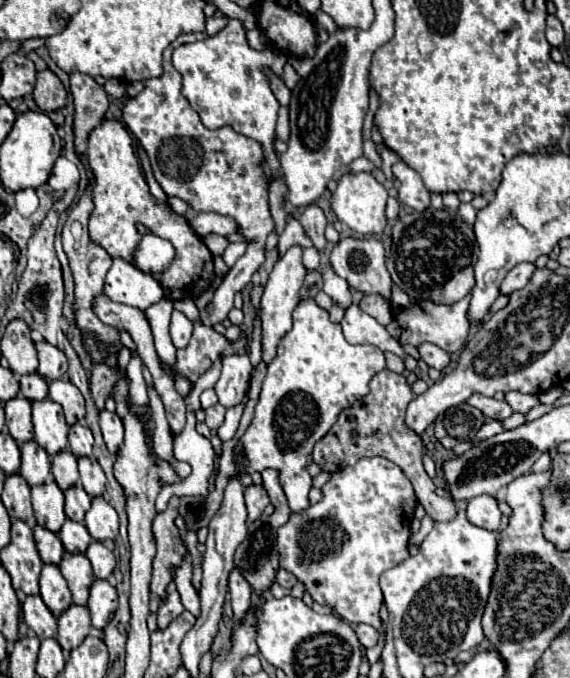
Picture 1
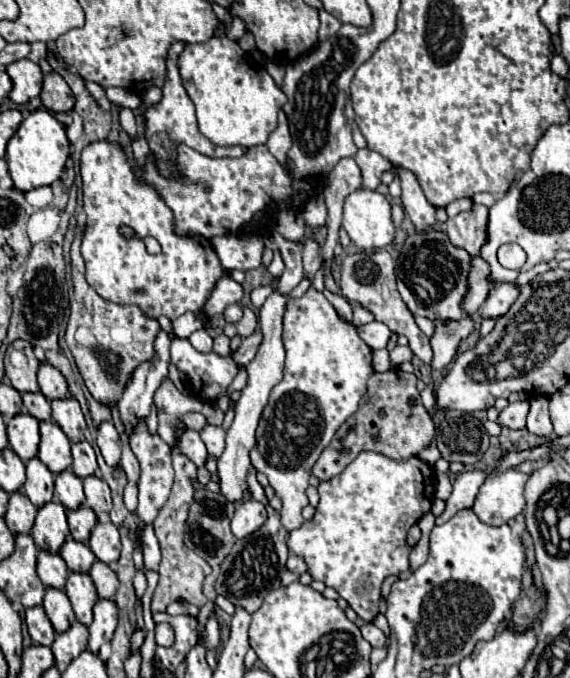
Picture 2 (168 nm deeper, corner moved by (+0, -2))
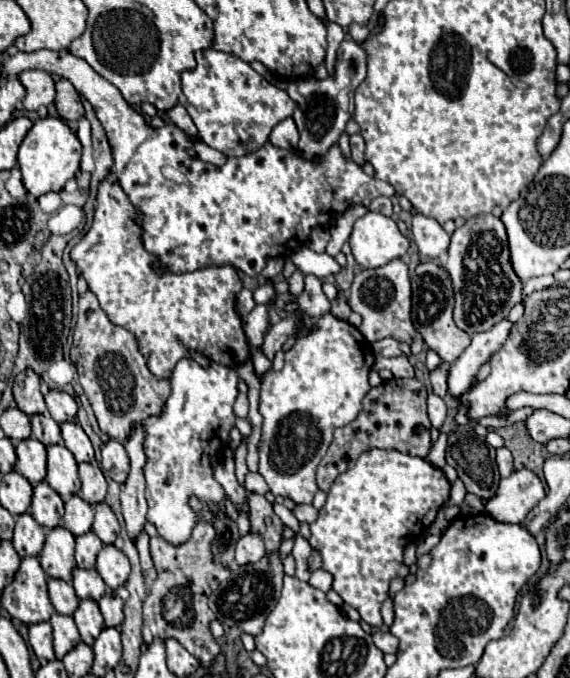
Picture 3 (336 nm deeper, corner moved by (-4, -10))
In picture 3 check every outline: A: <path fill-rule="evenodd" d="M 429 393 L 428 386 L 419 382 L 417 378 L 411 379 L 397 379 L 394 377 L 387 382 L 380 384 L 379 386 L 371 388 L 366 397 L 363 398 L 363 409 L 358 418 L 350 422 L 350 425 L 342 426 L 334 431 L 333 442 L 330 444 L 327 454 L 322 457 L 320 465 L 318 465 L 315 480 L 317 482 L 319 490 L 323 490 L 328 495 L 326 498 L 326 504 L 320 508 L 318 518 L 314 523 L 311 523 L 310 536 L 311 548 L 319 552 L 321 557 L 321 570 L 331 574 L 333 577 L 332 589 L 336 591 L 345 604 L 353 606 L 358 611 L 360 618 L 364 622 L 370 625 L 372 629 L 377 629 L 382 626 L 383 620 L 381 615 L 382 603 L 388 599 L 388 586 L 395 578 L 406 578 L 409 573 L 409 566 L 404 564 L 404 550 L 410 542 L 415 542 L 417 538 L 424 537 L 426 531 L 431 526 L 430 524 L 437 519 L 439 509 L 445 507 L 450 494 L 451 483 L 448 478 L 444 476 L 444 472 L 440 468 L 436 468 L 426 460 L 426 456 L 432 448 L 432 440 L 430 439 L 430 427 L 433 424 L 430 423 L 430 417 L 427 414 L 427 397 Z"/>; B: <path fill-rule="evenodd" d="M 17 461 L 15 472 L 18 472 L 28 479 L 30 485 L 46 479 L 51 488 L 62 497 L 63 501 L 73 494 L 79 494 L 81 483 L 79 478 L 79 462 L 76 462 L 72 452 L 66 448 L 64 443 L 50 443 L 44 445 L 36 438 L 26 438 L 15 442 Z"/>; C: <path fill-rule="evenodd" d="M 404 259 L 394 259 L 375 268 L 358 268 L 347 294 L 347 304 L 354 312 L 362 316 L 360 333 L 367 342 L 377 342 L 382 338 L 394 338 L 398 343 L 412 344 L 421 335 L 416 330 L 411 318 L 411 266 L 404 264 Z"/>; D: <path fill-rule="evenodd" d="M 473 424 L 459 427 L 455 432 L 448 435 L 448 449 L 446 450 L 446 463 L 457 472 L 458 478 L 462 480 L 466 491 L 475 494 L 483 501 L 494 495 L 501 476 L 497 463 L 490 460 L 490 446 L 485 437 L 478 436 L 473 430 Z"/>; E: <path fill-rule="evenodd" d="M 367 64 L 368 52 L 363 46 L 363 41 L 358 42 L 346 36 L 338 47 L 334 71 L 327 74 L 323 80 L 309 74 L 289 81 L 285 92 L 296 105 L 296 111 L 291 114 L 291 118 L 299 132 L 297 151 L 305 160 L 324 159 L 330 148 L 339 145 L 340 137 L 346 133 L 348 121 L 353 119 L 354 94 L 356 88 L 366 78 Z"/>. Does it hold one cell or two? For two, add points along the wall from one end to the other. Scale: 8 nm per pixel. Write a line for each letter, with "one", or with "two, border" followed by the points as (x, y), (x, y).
A: two, border (425, 459), (397, 449), (368, 449), (331, 484), (327, 493)
B: two, border (45, 445), (46, 462), (45, 478)
C: one
D: one
E: one

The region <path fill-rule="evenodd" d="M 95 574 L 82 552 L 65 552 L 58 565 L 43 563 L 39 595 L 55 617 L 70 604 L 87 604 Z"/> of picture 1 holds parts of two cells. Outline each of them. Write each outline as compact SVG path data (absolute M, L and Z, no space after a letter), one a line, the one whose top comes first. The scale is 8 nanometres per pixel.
M65 552L58 567L63 579L66 579L68 589L71 590L71 600L74 604L87 604L90 588L95 574L91 562L82 552Z
M43 563L39 579L39 595L55 617L60 616L70 604L71 590L55 564Z

